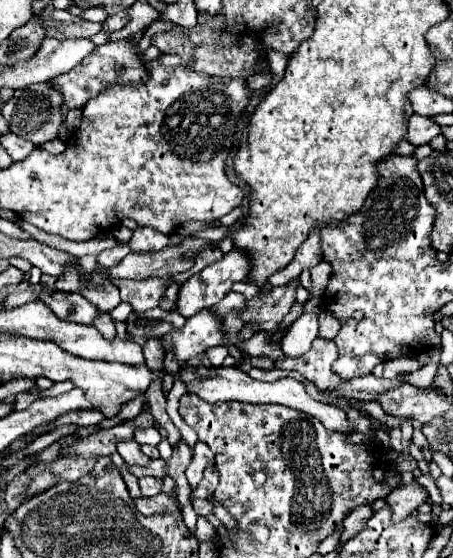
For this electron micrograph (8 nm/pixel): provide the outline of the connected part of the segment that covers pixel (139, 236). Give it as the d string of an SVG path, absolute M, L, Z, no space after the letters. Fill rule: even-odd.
M138 226L130 238L130 246L134 252L152 252L162 250L170 240L170 234L162 234L152 226Z

